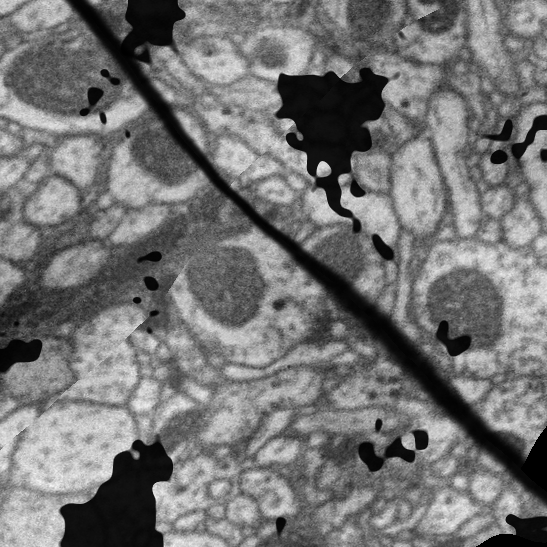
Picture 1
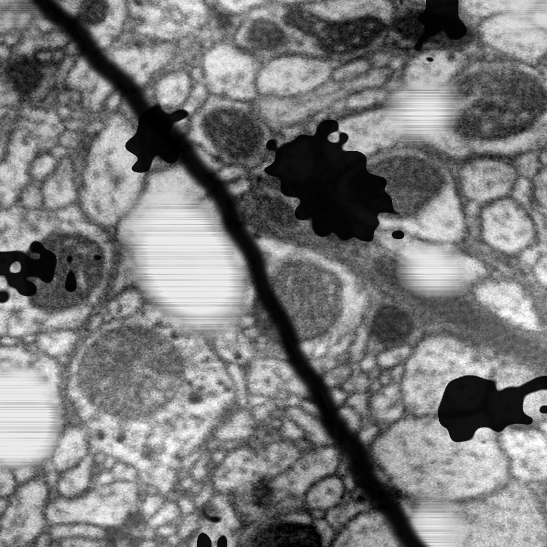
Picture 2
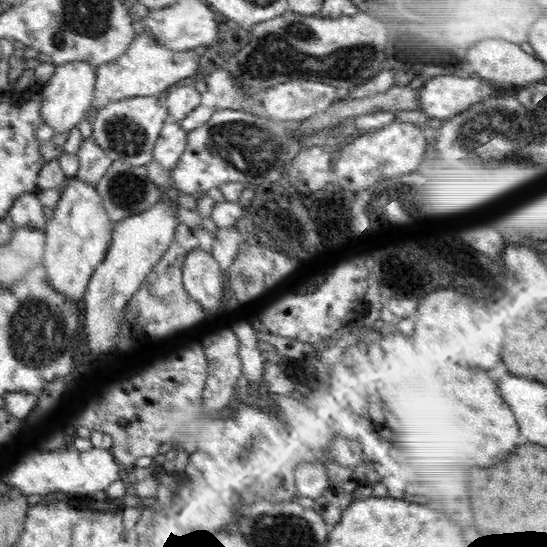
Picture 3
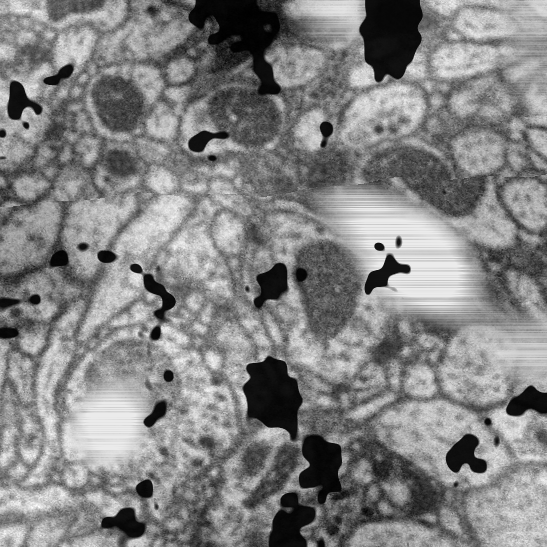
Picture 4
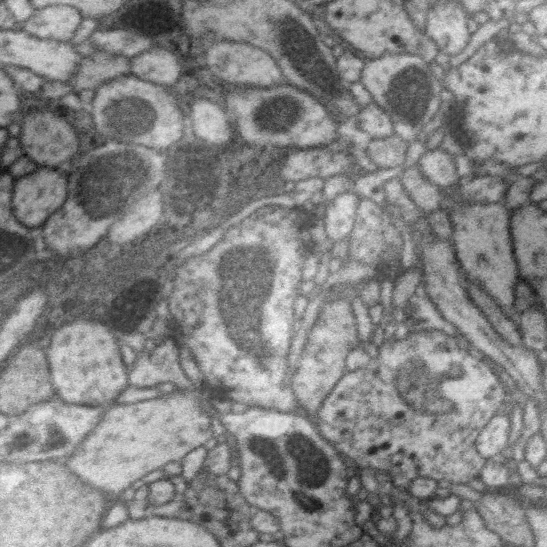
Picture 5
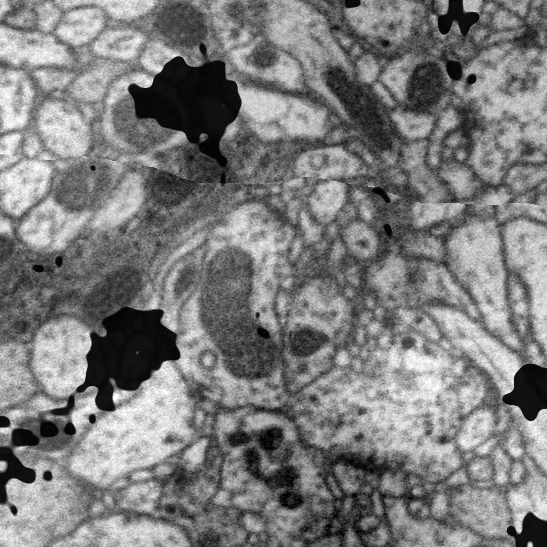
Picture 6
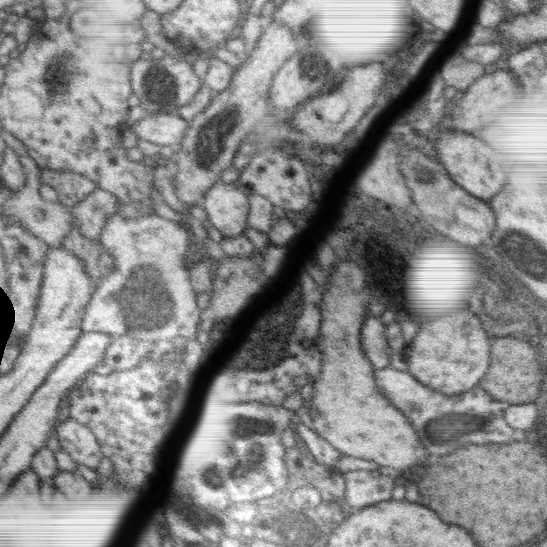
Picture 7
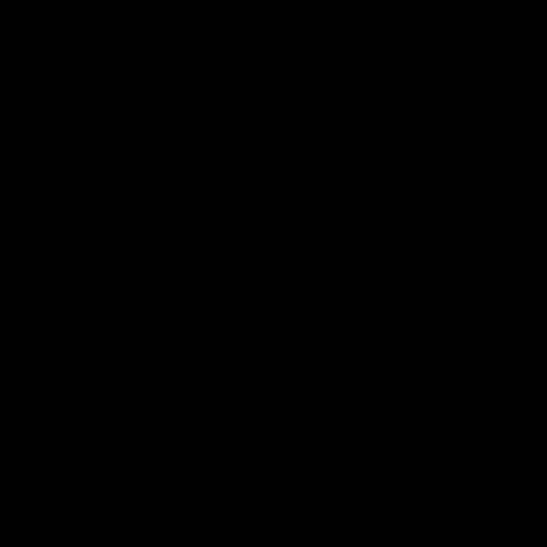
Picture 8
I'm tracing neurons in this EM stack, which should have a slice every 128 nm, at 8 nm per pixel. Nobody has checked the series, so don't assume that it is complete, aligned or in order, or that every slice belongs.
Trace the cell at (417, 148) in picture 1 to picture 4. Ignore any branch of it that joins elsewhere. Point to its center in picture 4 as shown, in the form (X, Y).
(92, 220)

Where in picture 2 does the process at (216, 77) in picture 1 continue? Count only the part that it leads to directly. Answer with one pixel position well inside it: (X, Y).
(290, 75)

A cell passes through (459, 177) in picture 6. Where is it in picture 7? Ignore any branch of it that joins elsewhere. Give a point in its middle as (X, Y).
(90, 214)

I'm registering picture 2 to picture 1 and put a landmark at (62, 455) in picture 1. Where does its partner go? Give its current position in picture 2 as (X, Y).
(474, 463)

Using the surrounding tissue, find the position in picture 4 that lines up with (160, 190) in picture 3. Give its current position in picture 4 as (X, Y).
(157, 163)

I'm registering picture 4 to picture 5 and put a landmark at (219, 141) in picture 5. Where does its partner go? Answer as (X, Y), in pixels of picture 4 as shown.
(309, 142)

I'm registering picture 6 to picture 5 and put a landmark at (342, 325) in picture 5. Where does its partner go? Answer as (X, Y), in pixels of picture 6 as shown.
(323, 322)

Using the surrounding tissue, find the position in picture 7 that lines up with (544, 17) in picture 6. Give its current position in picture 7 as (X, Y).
(32, 21)

